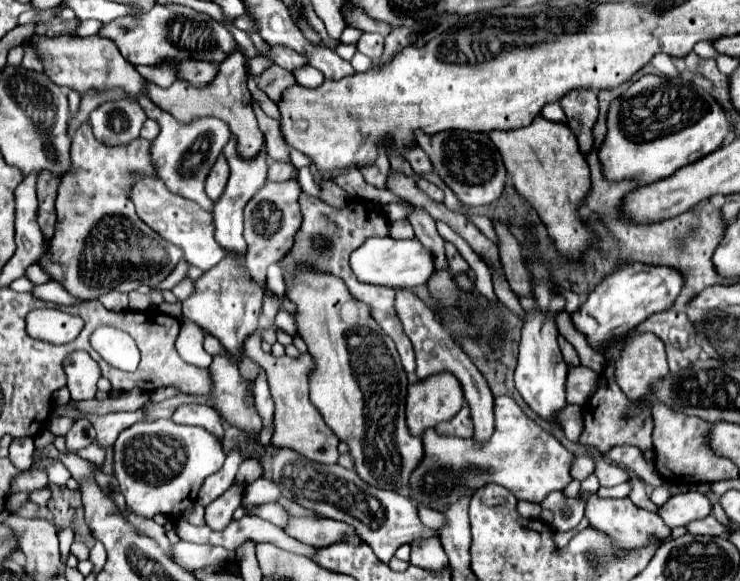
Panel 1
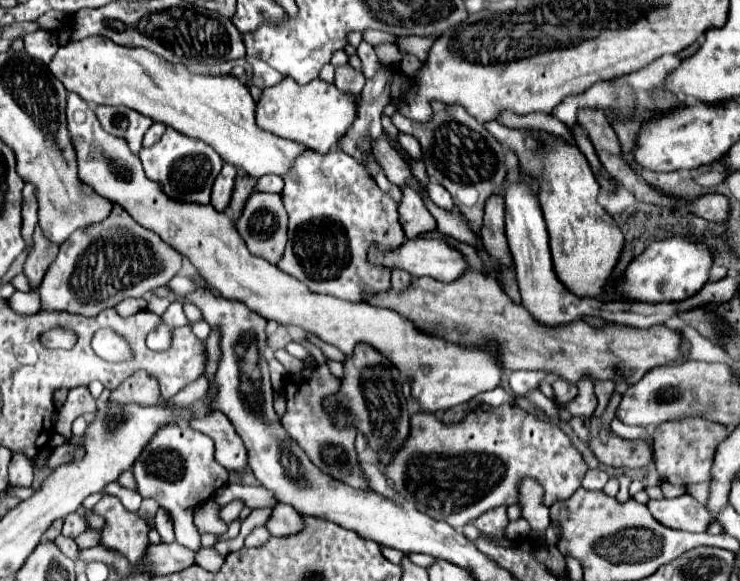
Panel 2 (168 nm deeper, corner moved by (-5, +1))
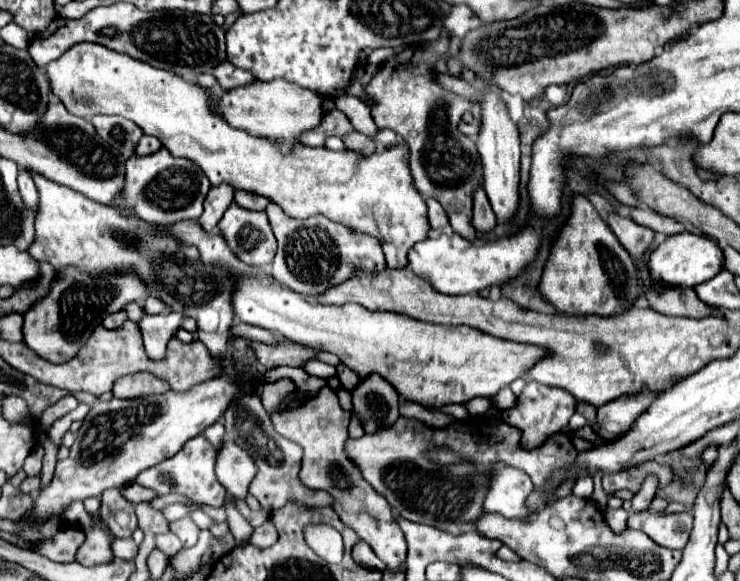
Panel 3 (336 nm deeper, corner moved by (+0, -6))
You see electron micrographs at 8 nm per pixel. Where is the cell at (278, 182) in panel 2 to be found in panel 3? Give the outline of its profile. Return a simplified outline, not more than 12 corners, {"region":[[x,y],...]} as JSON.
{"region":[[236,191],[234,203],[242,209],[264,211],[264,197]]}

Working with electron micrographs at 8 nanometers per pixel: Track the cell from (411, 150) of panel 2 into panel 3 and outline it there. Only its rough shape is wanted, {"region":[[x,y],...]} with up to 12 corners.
{"region":[[380,129],[374,137],[378,145],[398,143],[398,135],[390,129]]}

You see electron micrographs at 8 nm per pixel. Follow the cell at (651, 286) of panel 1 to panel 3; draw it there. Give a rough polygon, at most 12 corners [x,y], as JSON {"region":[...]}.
{"region":[[670,235],[650,253],[650,277],[694,287],[718,275],[722,247],[708,235]]}

